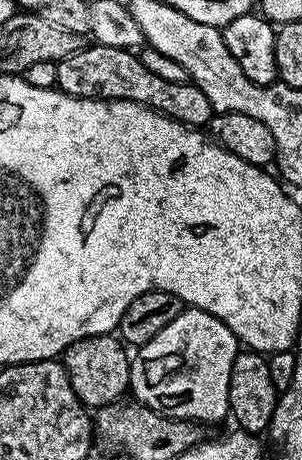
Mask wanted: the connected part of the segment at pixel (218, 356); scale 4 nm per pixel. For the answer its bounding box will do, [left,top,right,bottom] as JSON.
[130,307,242,426]

